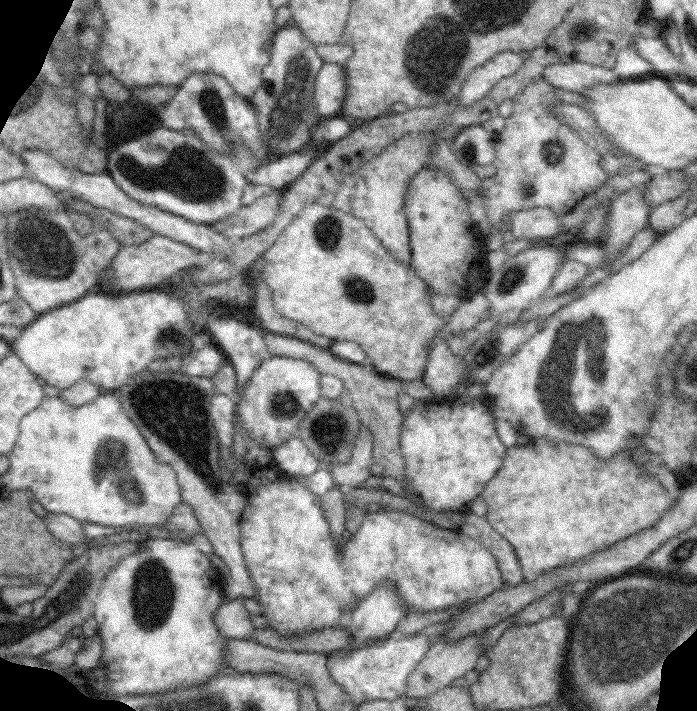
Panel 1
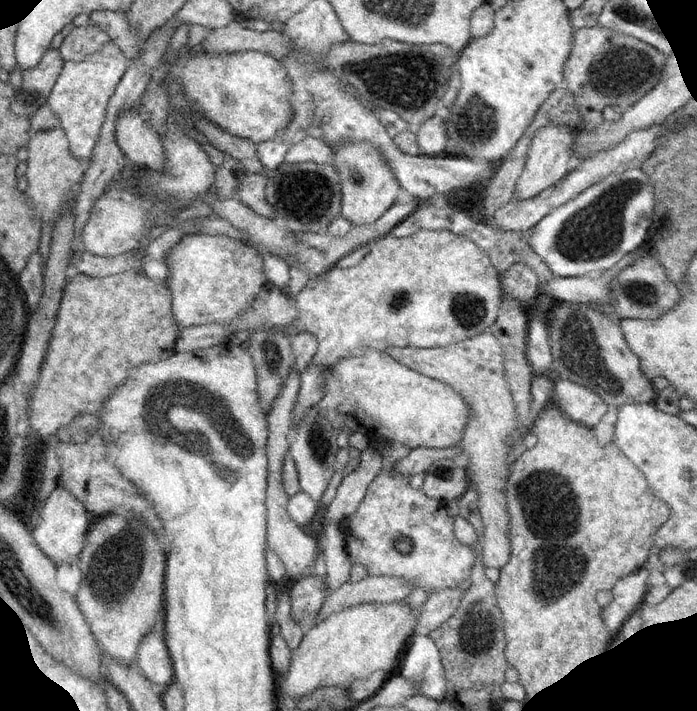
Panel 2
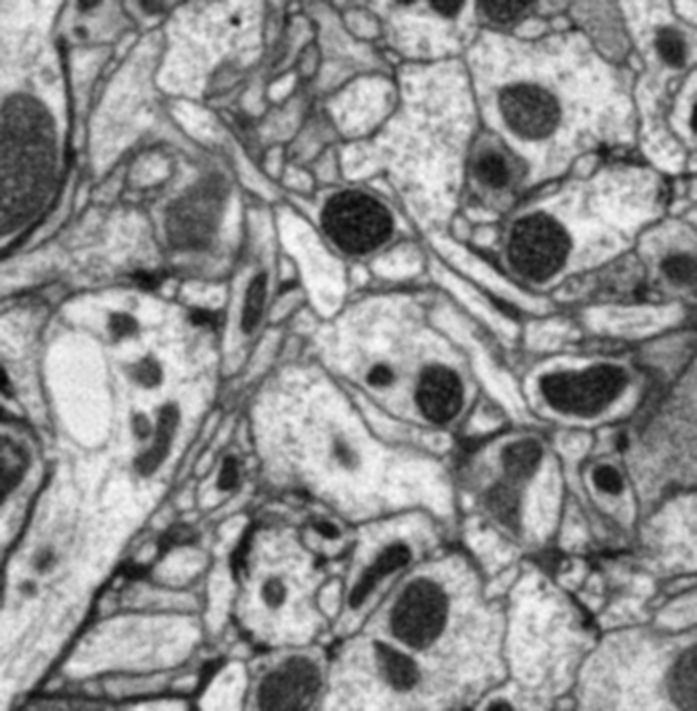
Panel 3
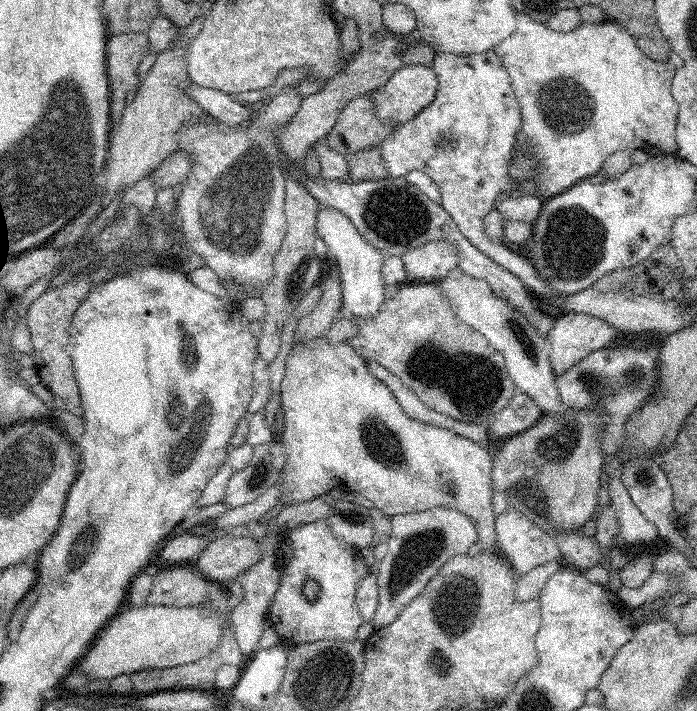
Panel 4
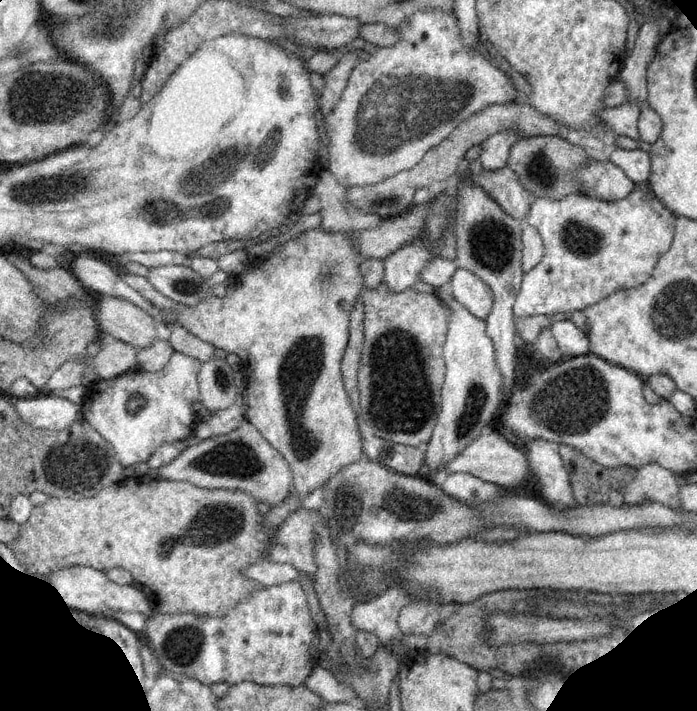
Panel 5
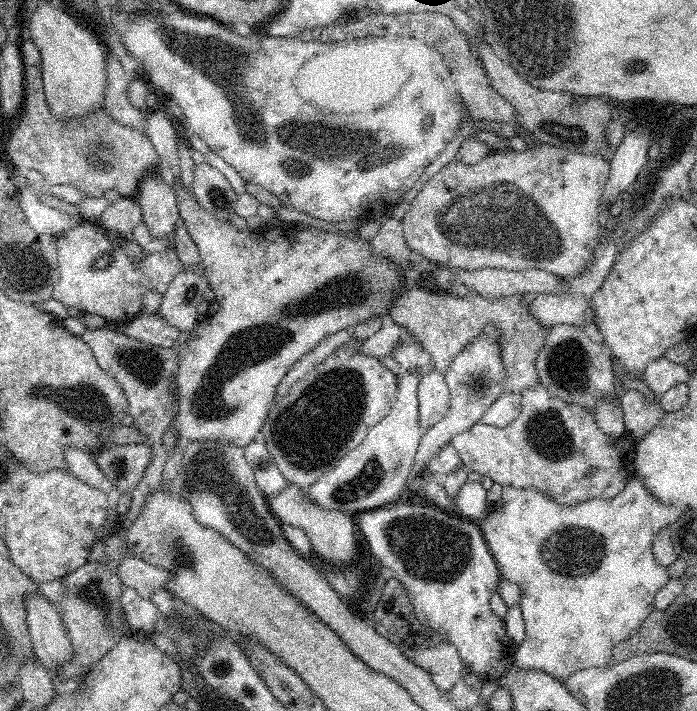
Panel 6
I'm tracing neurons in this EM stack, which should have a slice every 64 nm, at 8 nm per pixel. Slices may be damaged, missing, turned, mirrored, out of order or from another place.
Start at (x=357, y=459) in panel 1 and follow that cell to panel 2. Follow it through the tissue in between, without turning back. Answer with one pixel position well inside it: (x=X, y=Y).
(x=251, y=192)

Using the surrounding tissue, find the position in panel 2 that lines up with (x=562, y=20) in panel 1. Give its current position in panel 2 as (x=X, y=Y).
(x=499, y=626)

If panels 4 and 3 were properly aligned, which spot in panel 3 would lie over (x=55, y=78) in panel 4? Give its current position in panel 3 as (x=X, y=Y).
(x=17, y=87)

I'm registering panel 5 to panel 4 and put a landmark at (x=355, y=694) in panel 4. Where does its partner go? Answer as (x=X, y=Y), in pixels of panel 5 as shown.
(x=83, y=497)

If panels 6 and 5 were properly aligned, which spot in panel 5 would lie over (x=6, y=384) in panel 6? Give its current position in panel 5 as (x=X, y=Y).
(x=142, y=562)

